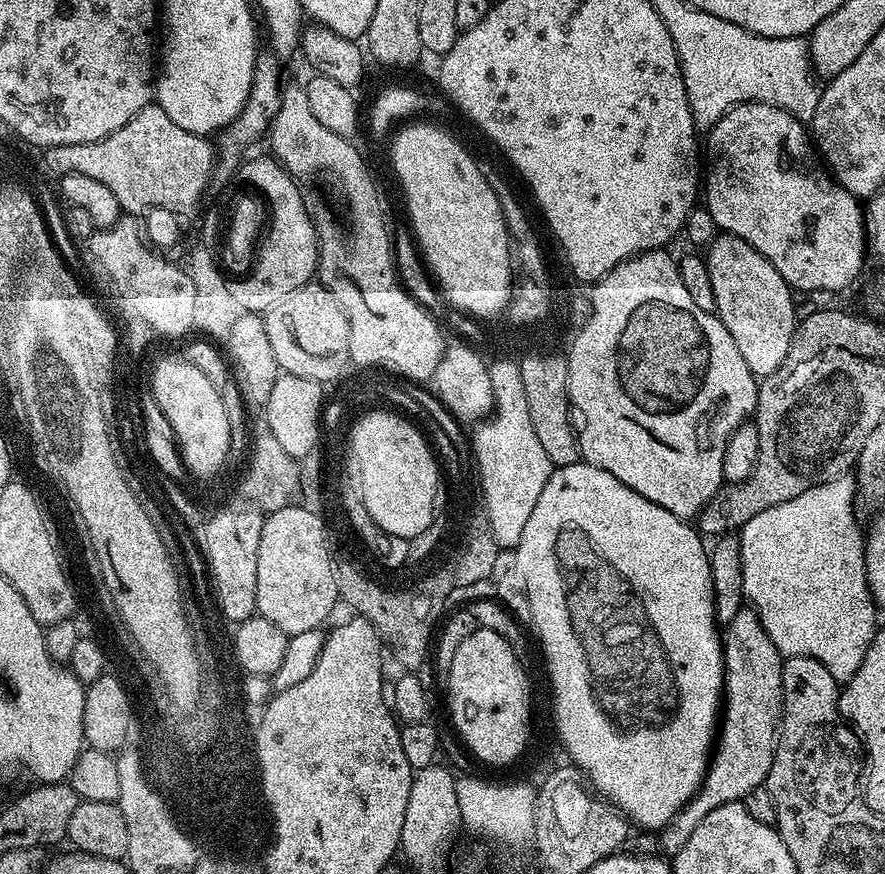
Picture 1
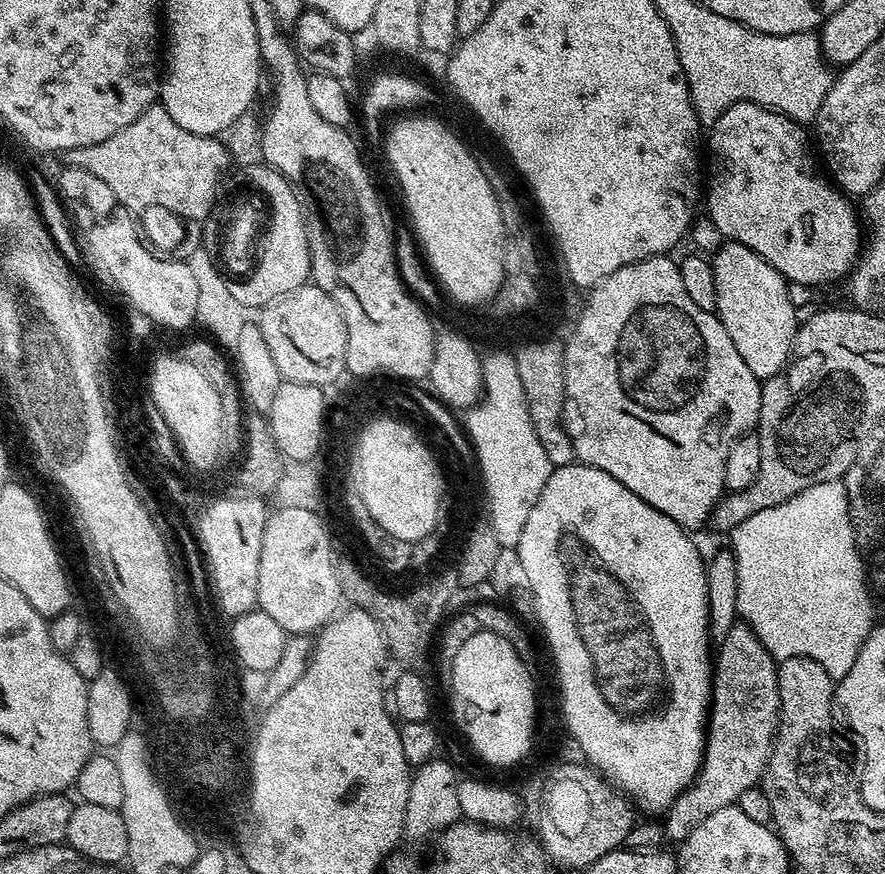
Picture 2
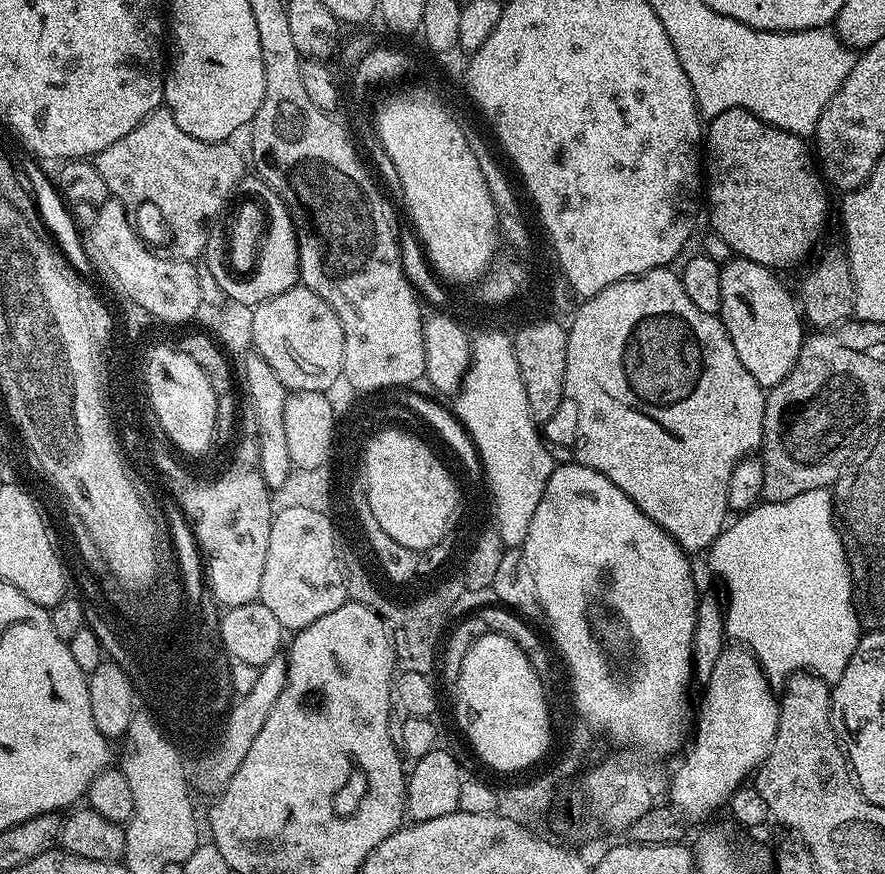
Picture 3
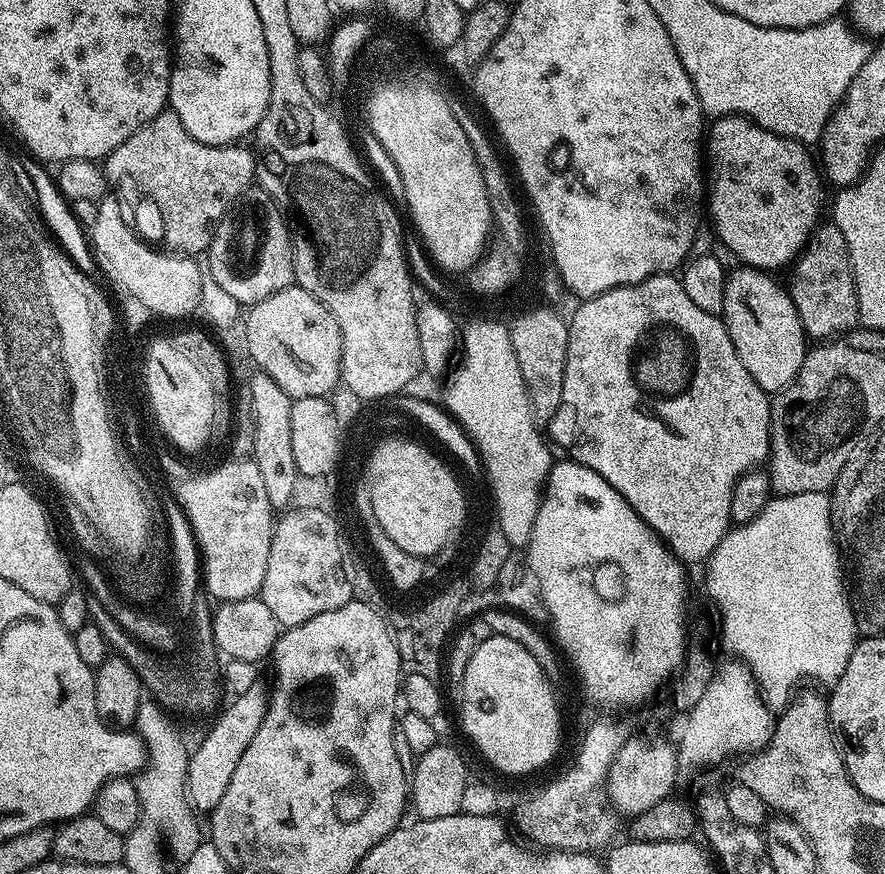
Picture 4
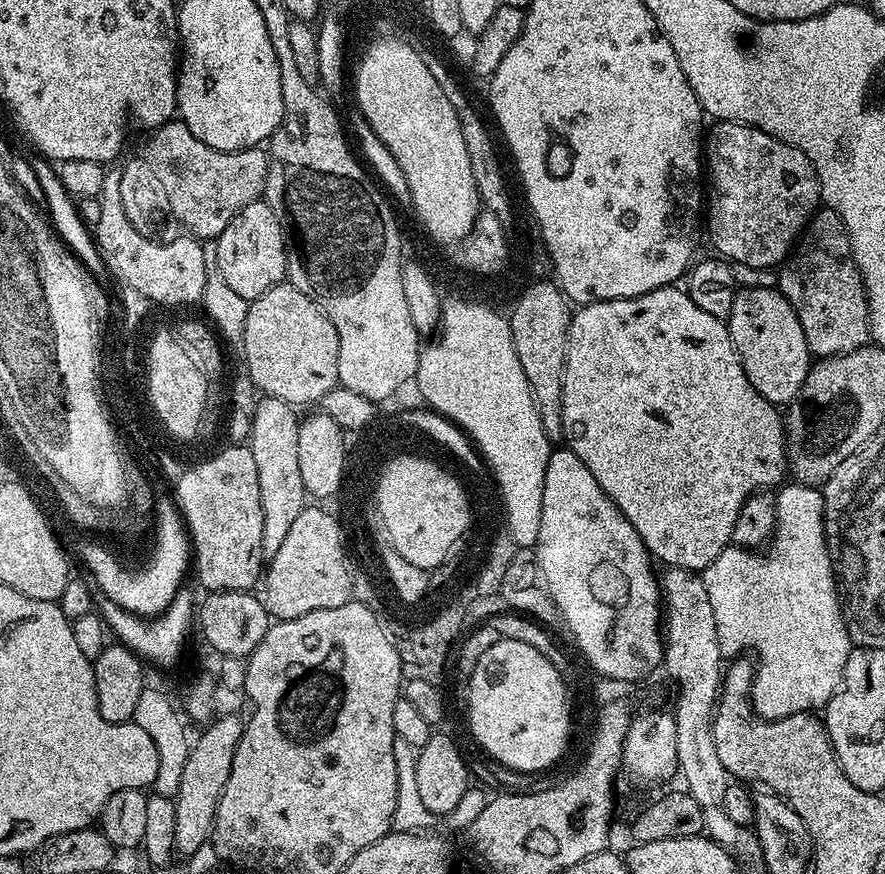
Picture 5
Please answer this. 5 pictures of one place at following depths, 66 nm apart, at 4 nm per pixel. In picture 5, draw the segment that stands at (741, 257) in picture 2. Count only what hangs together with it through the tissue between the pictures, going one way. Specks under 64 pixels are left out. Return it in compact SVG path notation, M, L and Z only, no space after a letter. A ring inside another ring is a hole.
M775 287L744 288L736 293L726 321L732 345L740 356L750 386L771 404L786 406L802 390L810 367L810 353L806 334L798 322L798 314Z

